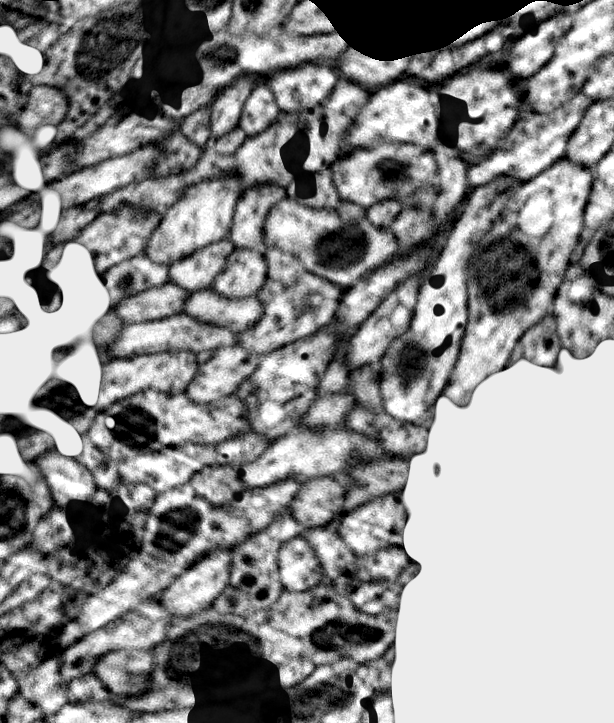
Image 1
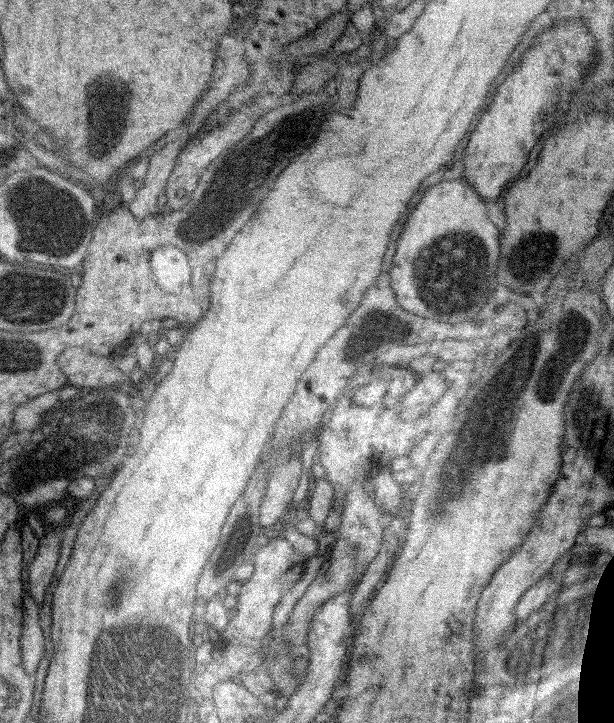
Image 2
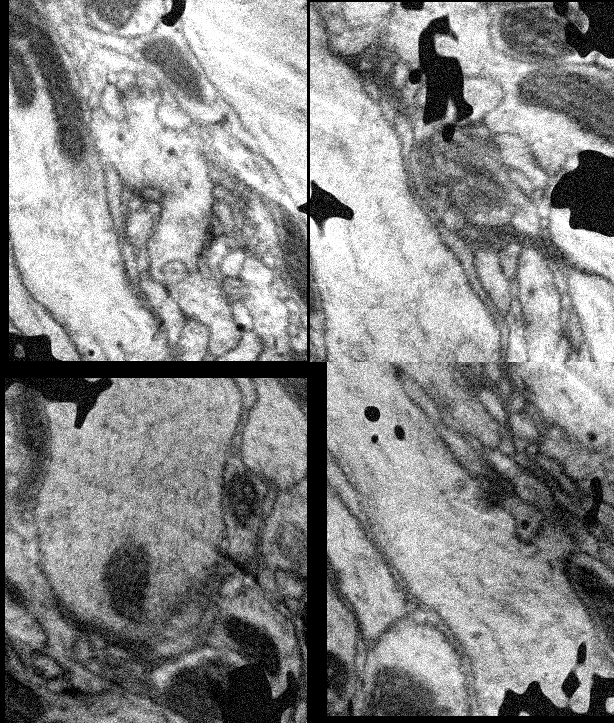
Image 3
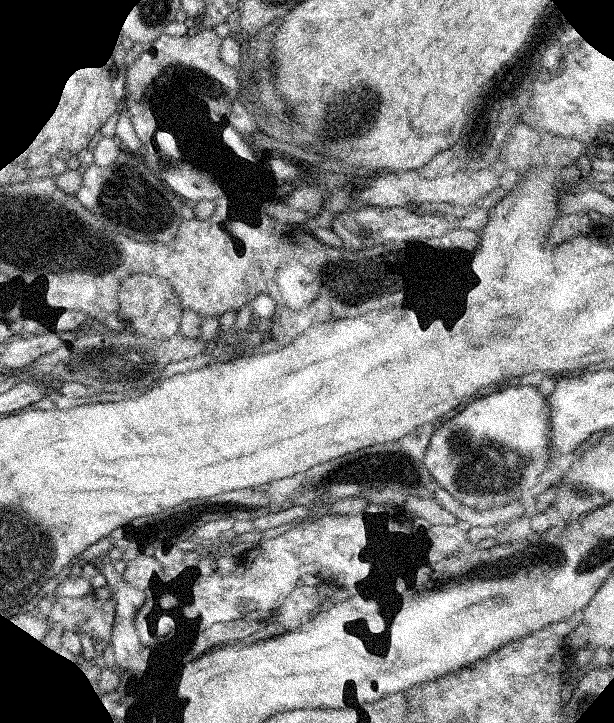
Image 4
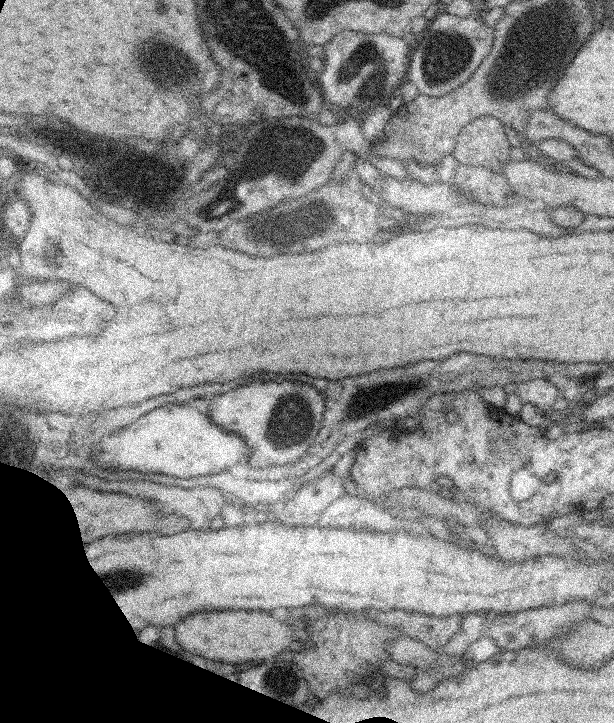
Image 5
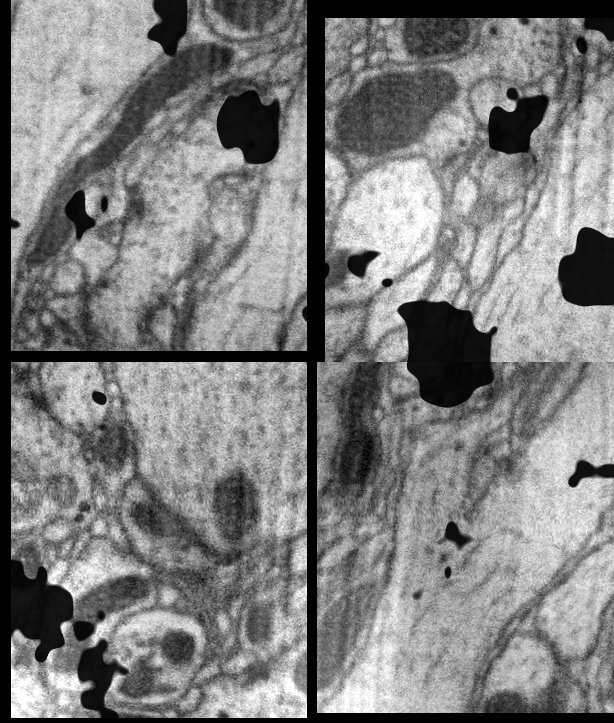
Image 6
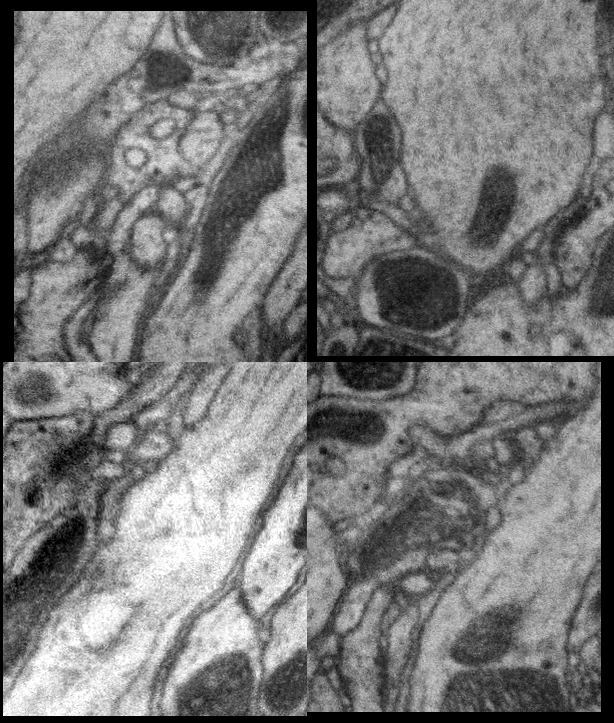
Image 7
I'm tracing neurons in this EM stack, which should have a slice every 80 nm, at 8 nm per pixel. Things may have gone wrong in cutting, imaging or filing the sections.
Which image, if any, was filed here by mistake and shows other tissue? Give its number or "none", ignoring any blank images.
1

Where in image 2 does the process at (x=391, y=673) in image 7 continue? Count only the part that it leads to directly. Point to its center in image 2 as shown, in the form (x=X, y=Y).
(x=38, y=577)

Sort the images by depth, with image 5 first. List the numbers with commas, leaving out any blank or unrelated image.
5, 6, 4, 3, 2, 7

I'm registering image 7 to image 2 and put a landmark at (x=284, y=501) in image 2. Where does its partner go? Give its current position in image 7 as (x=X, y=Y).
(x=59, y=225)

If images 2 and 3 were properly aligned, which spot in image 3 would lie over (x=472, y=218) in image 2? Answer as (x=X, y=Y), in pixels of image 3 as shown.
(x=384, y=646)

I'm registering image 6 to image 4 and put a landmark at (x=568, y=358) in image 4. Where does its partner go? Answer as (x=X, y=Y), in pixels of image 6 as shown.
(x=534, y=584)

